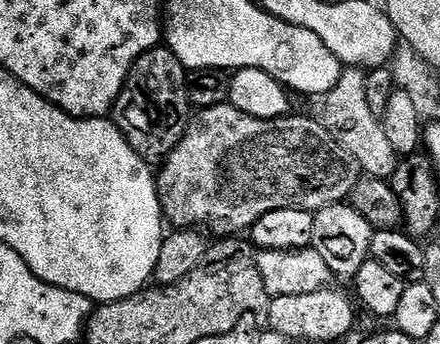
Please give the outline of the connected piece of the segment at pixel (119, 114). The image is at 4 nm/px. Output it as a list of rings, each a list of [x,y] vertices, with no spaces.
[[[159,44],[154,49],[144,52],[130,69],[124,88],[116,100],[112,111],[112,121],[120,133],[128,140],[128,144],[142,158],[151,164],[161,163],[176,148],[176,144],[184,136],[186,127],[192,117],[192,107],[186,75],[188,71],[176,55],[165,45]]]

